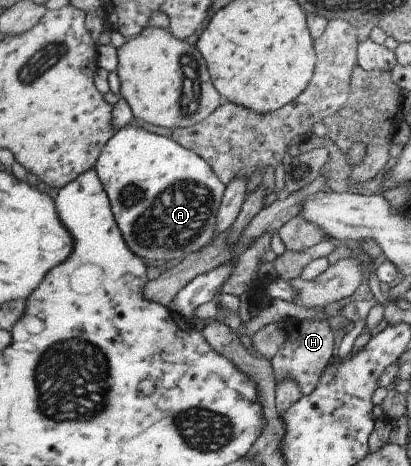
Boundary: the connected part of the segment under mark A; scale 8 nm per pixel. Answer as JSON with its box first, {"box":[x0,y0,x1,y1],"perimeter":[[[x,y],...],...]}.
{"box":[96,127,227,263],"perimeter":[[[122,127],[101,152],[96,169],[105,183],[125,241],[134,254],[145,262],[158,260],[165,263],[176,258],[184,259],[202,250],[216,235],[216,220],[221,214],[227,186],[197,151],[182,146],[170,137],[152,134],[142,128]]]}

